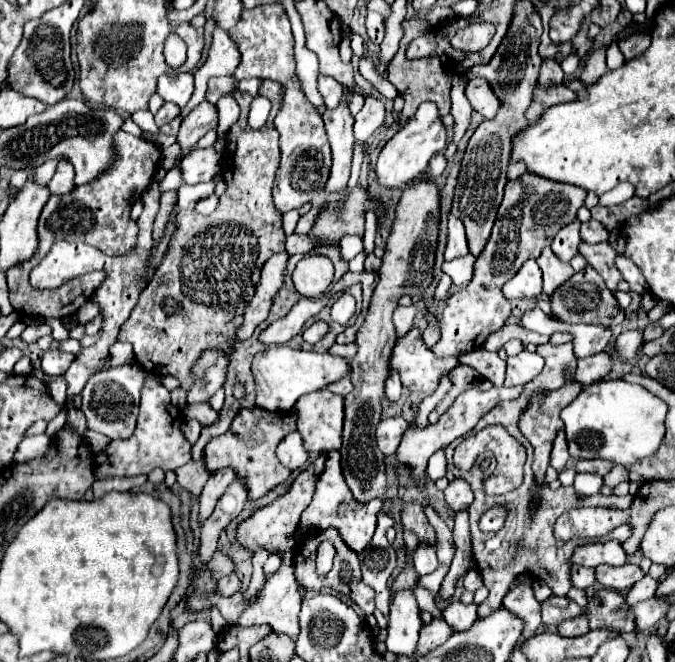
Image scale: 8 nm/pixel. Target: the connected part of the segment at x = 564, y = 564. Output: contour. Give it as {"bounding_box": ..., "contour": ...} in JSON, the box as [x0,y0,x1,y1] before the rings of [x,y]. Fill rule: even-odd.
{"bounding_box":[446,397,632,619],"contour":[[[522,397],[518,401],[506,401],[506,403],[500,403],[496,409],[488,411],[488,415],[482,417],[482,425],[488,425],[488,423],[500,423],[506,427],[506,431],[516,437],[524,447],[526,447],[526,471],[524,471],[524,483],[514,491],[514,509],[512,505],[508,505],[508,516],[502,527],[502,531],[490,535],[490,533],[482,533],[480,527],[478,527],[478,521],[482,517],[482,513],[486,509],[490,509],[494,503],[510,503],[508,499],[504,497],[486,497],[484,489],[482,489],[482,483],[478,479],[476,473],[464,473],[464,471],[458,471],[456,465],[452,463],[452,449],[450,453],[446,453],[446,459],[448,459],[448,469],[470,483],[472,491],[474,491],[474,503],[472,507],[468,509],[470,513],[470,529],[472,529],[472,555],[474,555],[474,561],[478,565],[478,571],[482,573],[484,577],[484,585],[490,589],[490,595],[488,599],[478,605],[478,619],[484,619],[488,617],[492,611],[496,611],[498,607],[502,607],[502,597],[506,595],[510,583],[522,575],[522,573],[530,573],[534,575],[536,579],[544,581],[550,589],[552,589],[552,595],[562,595],[566,597],[568,591],[572,589],[572,583],[570,583],[570,567],[572,567],[572,555],[574,555],[574,541],[558,541],[554,535],[552,535],[552,529],[554,529],[554,523],[556,519],[568,511],[568,509],[576,509],[576,507],[610,507],[610,509],[626,509],[630,507],[632,503],[632,495],[624,495],[624,497],[616,497],[616,495],[590,495],[590,497],[584,497],[584,495],[576,495],[573,486],[563,487],[560,486],[557,490],[552,490],[550,487],[538,487],[536,481],[534,481],[534,471],[532,471],[533,452],[532,445],[520,435],[518,431],[518,411],[522,411],[522,407],[526,407],[528,403],[528,397]]]}

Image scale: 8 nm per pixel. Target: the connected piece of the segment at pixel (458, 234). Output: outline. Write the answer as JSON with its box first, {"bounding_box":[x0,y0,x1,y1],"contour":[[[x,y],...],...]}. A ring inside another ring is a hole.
{"bounding_box":[444,215,468,261],"contour":[[[454,215],[448,217],[448,245],[446,245],[446,253],[444,259],[452,261],[456,257],[462,257],[468,253],[468,243],[466,243],[466,231],[460,219],[456,219]]]}

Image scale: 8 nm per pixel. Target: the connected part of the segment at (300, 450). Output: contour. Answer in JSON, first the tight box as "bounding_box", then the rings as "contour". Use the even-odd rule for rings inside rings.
{"bounding_box":[276,431,310,469],"contour":[[[294,431],[282,439],[282,443],[276,449],[276,455],[278,455],[280,463],[290,469],[300,469],[310,461],[310,453],[304,449],[304,441],[298,431]]]}

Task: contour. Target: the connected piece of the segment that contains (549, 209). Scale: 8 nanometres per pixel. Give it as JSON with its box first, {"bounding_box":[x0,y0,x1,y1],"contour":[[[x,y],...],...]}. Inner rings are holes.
{"bounding_box":[432,171,586,357],"contour":[[[526,171],[520,179],[506,183],[504,201],[498,207],[492,235],[478,255],[474,265],[474,279],[446,299],[446,307],[440,319],[440,341],[432,347],[436,357],[460,355],[482,347],[486,337],[506,325],[510,317],[510,301],[504,297],[502,287],[512,279],[526,259],[538,259],[544,247],[550,247],[554,235],[576,219],[576,211],[584,205],[586,191],[570,183],[544,179]]]}

